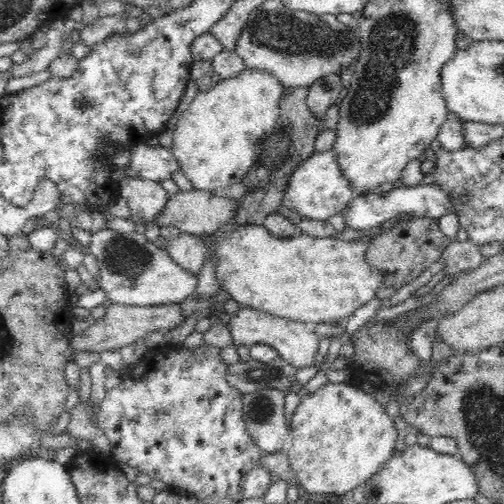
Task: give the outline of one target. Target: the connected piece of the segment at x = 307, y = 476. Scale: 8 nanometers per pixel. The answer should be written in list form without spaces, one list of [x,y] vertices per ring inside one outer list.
[[[328,382],[316,394],[305,394],[290,419],[289,444],[285,451],[298,486],[311,495],[350,495],[360,484],[378,476],[397,452],[400,430],[396,422],[386,414],[374,395],[349,383]]]

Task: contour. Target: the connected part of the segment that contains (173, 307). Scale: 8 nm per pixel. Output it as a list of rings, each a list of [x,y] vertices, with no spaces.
[[[112,303],[104,316],[94,321],[82,334],[73,336],[69,342],[68,360],[76,360],[80,354],[100,354],[106,350],[120,350],[129,343],[136,342],[138,338],[145,338],[149,332],[159,330],[166,332],[176,328],[186,320],[180,304],[162,304],[155,307],[141,307],[129,304]]]

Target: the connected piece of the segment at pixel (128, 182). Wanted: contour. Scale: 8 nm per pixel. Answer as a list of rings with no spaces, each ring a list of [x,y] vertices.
[[[130,175],[120,180],[120,192],[130,208],[132,222],[144,226],[156,223],[171,199],[159,182]]]

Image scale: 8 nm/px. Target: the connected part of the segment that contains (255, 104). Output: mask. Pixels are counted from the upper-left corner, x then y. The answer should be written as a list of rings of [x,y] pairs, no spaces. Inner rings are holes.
[[[244,67],[237,76],[220,80],[219,83],[206,92],[200,92],[196,99],[188,106],[177,122],[176,128],[170,134],[174,147],[171,152],[181,163],[183,174],[192,182],[194,189],[208,190],[212,195],[236,198],[238,202],[244,200],[253,187],[244,184],[244,176],[250,172],[252,166],[257,165],[257,146],[270,133],[277,131],[278,121],[283,114],[283,100],[287,94],[287,87],[272,72],[266,69]]]

